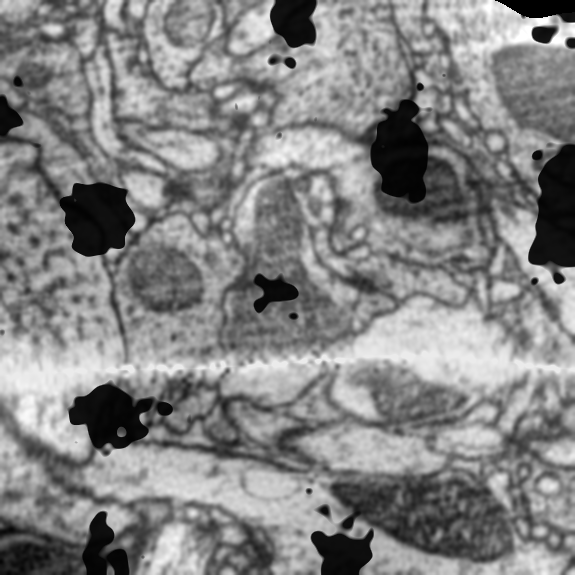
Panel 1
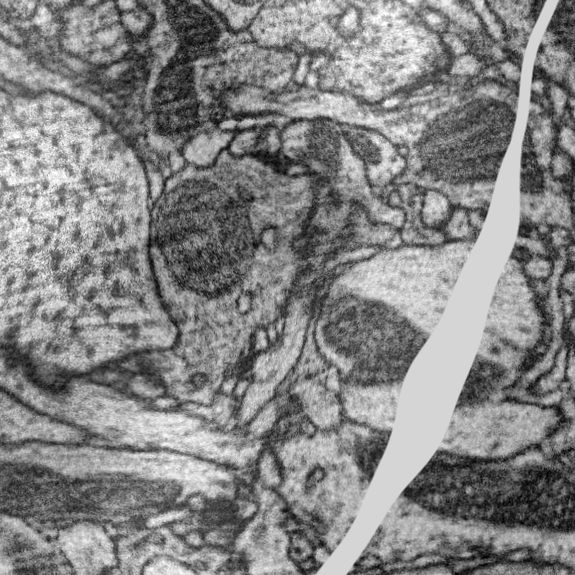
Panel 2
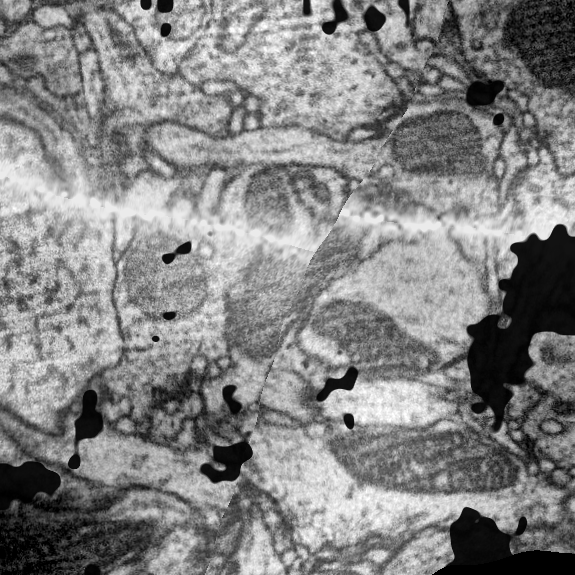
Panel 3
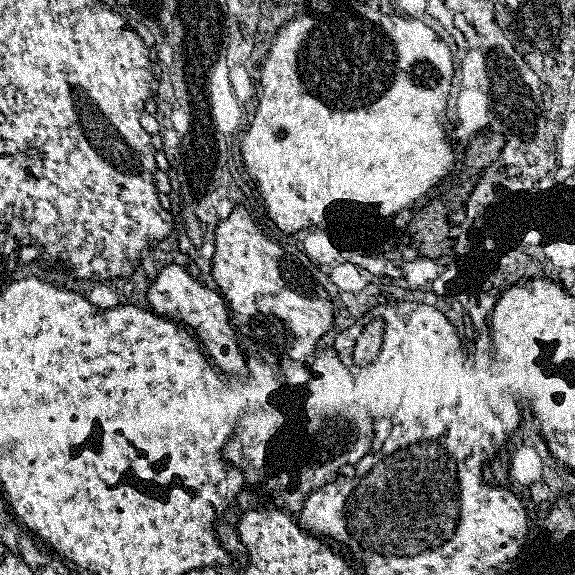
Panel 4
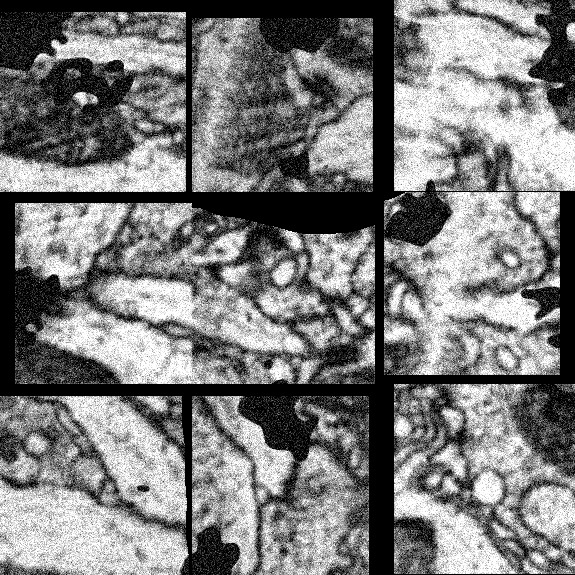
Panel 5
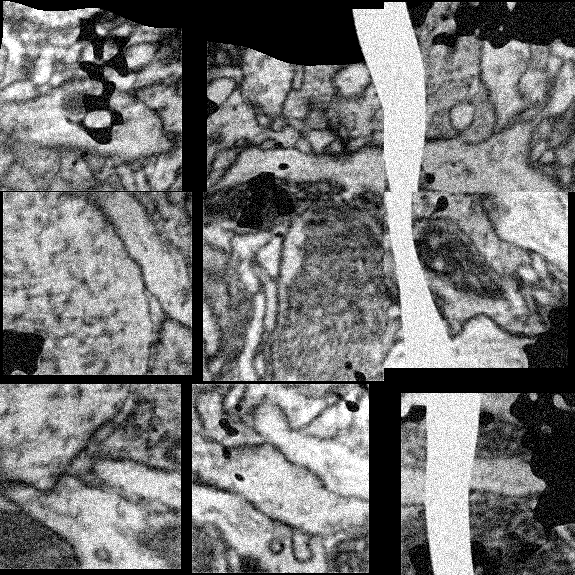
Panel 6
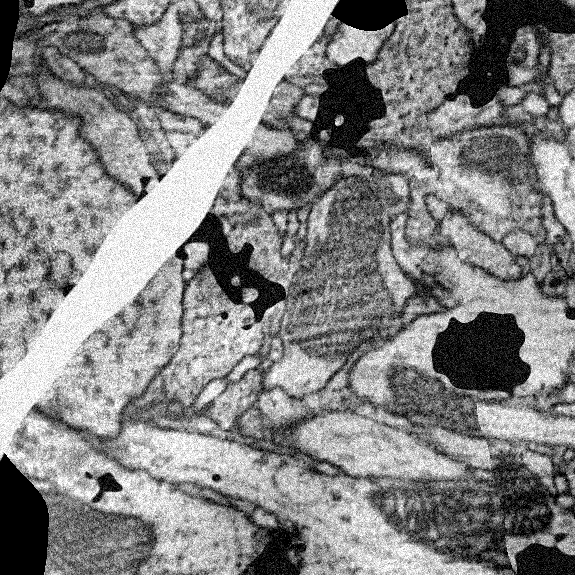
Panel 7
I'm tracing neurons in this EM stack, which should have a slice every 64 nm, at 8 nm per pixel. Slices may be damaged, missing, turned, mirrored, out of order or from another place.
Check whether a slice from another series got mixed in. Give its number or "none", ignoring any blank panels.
4

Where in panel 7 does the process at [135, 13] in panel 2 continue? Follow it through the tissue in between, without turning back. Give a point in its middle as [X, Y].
[144, 9]

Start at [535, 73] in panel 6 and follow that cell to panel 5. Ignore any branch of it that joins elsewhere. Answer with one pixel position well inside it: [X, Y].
[402, 427]

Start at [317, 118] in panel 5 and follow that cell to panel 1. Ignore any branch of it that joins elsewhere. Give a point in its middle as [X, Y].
[374, 301]

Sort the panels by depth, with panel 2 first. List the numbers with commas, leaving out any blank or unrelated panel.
2, 3, 1, 7, 5, 6

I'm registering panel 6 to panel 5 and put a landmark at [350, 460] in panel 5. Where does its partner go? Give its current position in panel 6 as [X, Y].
[248, 267]

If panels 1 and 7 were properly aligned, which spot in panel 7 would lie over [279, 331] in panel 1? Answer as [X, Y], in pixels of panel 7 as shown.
[329, 316]

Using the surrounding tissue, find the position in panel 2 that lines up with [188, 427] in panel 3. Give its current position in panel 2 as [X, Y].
[242, 401]

